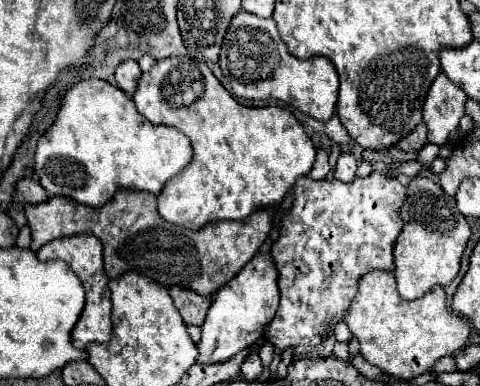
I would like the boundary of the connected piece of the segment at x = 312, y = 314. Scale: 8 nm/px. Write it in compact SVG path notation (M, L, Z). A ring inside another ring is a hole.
M373 172L371 176L367 178L355 178L353 182L345 184L345 182L337 182L337 180L311 180L309 176L301 176L297 182L295 182L295 202L293 202L293 208L289 212L289 216L283 218L283 224L281 224L281 234L277 238L277 242L273 244L271 248L271 256L273 260L277 262L277 270L279 270L279 290L281 290L281 302L279 302L279 308L277 308L277 314L275 318L269 322L267 326L267 336L271 338L273 346L279 350L279 352L285 352L287 348L293 348L293 354L301 354L301 352L313 352L317 350L323 340L327 340L329 332L333 330L333 324L337 324L339 320L343 320L345 312L349 310L349 304L353 300L353 296L357 294L357 280L361 274L369 272L369 270L391 270L393 268L393 244L403 228L403 222L399 218L399 208L405 200L405 186L397 180L397 178L387 178L379 172Z

